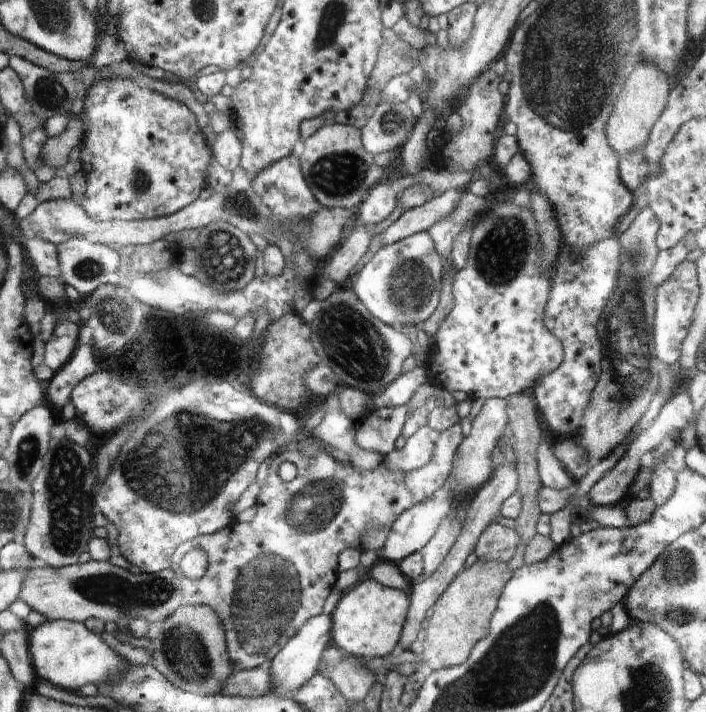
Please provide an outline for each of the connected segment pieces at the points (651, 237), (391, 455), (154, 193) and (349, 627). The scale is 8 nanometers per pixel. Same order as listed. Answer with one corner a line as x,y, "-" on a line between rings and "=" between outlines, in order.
646,206
618,239
622,246
622,264
616,288
597,324
598,340
603,347
600,376
584,412
586,426
581,434
582,449
592,462
607,458
617,446
623,444
624,438
648,410
659,388
661,364
654,356
652,338
657,287
647,282
647,274
656,264
660,252
656,246
658,230
658,218
=
428,425
422,426
410,438
406,438
402,448
394,449
383,456
383,464
390,470
402,470
402,472
418,470
432,460
434,444
438,438
440,433
=
118,78
114,86
108,84
108,80
95,80
94,84
88,90
88,94
83,98
84,109
83,112
88,116
88,126
86,127
85,138
83,139
82,152
80,152
80,170
84,170
86,174
86,192
84,200
81,202
84,212
88,214
95,222
111,222
111,221
126,221
136,222
137,220
146,220
156,217
163,217
166,215
174,214
182,208
186,208
189,204
192,204
201,190
207,186
208,180
208,167
212,160
212,150
206,144
201,128
194,118
194,114
190,112
190,108
180,104
180,101
176,102
176,99
172,100
156,90
152,90
148,87
140,87
130,80
122,80
=
363,575
354,586
343,592
331,613
331,644
363,659
389,655
399,644
409,604
409,592
384,586

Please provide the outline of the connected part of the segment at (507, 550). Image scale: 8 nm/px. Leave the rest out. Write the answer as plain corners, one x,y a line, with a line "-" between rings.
494,522
480,534
474,552
478,560
507,563
513,557
518,543
519,538
515,529

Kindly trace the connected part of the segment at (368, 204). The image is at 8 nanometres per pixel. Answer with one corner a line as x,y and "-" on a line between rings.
376,183
359,207
358,224
376,224
388,218
396,208
396,191
387,183

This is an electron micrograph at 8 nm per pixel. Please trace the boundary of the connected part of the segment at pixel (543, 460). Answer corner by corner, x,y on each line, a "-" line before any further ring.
542,440
540,448
536,450
536,458
538,474
543,486
562,490
575,483
576,478
564,468
561,462
556,460
556,456
552,454
552,449
548,442

